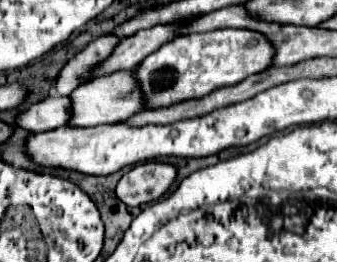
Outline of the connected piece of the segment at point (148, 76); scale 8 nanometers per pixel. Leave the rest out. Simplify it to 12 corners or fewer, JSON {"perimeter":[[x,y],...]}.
{"perimeter":[[179,36],[133,72],[143,108],[207,96],[267,70],[265,36]]}

